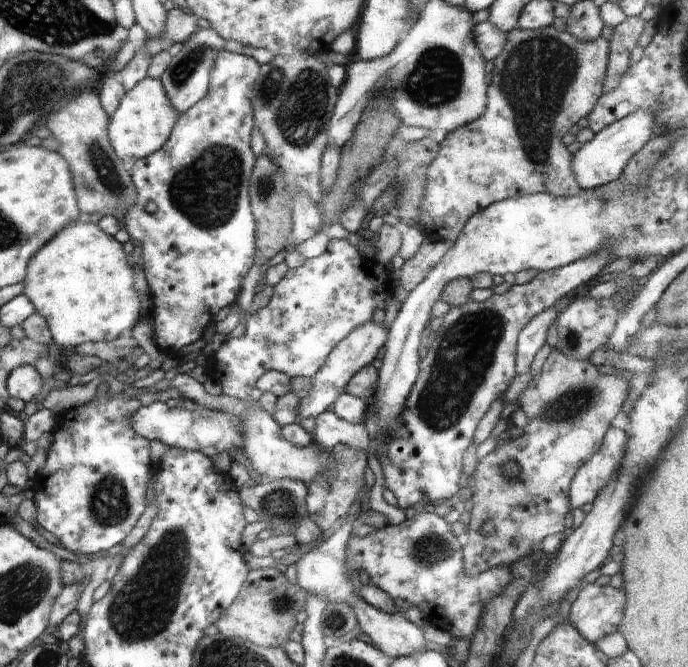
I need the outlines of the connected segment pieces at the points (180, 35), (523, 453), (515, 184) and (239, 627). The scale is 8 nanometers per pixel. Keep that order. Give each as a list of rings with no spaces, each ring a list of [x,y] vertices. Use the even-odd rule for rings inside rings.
[[[175,6],[168,11],[164,34],[160,38],[156,38],[156,40],[147,39],[148,54],[153,57],[160,50],[170,50],[186,42],[190,36],[194,36],[198,32],[198,29],[198,16]]]
[[[555,348],[550,351],[542,370],[532,378],[523,390],[517,403],[526,412],[528,424],[524,432],[516,438],[504,439],[492,452],[478,461],[474,475],[474,493],[471,520],[467,532],[470,542],[463,546],[464,574],[478,576],[488,568],[512,564],[541,548],[541,542],[547,536],[564,532],[572,512],[570,504],[570,484],[580,466],[584,464],[602,446],[602,440],[611,427],[612,419],[622,410],[622,404],[630,391],[628,380],[624,376],[606,374],[597,370],[589,360],[568,358]],[[514,460],[520,466],[520,474],[514,480],[498,474],[502,464]],[[492,520],[494,536],[480,534],[480,528]]]
[[[552,25],[528,30],[516,28],[507,32],[506,44],[493,60],[484,114],[472,124],[440,137],[438,156],[426,172],[428,178],[418,220],[426,228],[428,239],[435,237],[454,242],[473,214],[504,199],[532,193],[567,197],[581,192],[582,188],[572,172],[573,154],[562,143],[562,137],[572,125],[594,110],[595,103],[604,93],[608,57],[609,42],[601,36],[592,42],[584,42],[568,30],[558,31]]]
[[[277,567],[249,570],[238,596],[216,620],[216,628],[223,635],[240,637],[261,647],[283,647],[290,641],[290,632],[297,623],[296,615],[304,611],[306,593],[303,587],[289,582]]]

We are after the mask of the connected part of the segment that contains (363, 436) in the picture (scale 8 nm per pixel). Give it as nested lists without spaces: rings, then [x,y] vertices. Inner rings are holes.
[[[331,410],[316,417],[316,426],[311,432],[313,442],[322,450],[332,451],[337,444],[344,444],[354,450],[368,451],[370,436],[363,424],[350,424],[338,418]]]

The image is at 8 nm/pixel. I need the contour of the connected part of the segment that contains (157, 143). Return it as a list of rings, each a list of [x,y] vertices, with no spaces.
[[[147,76],[126,91],[116,112],[109,116],[110,144],[118,158],[130,166],[133,161],[142,160],[164,146],[178,116],[178,110],[174,110],[172,102],[168,100],[161,80]]]

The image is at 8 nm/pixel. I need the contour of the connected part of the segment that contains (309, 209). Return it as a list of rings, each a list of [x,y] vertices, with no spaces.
[[[296,194],[291,201],[292,232],[290,241],[298,246],[314,236],[322,228],[319,206],[314,204],[306,194]]]

